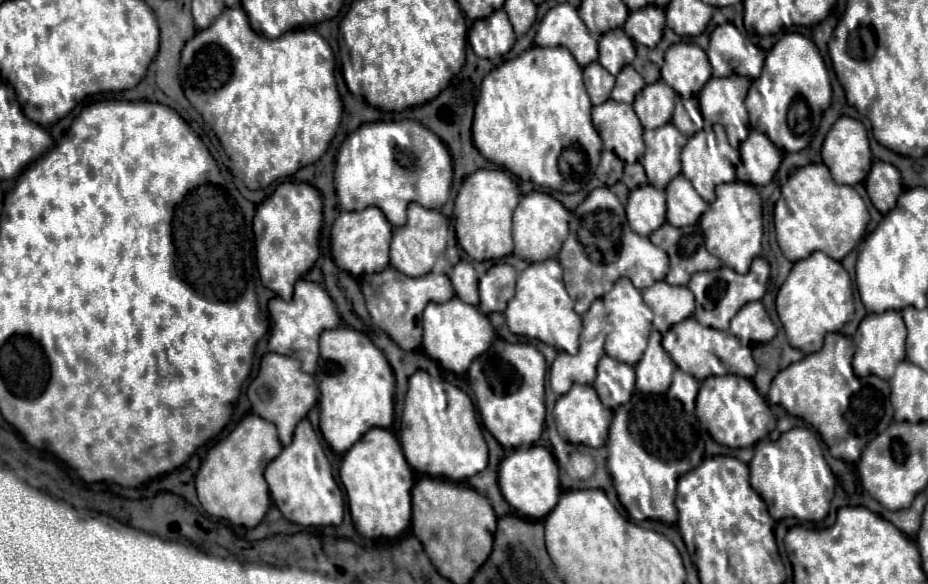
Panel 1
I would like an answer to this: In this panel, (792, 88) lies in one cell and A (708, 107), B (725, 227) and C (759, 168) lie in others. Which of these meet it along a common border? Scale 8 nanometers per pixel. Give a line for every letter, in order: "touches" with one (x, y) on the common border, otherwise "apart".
A: touches (745, 106)
B: apart
C: touches (769, 139)

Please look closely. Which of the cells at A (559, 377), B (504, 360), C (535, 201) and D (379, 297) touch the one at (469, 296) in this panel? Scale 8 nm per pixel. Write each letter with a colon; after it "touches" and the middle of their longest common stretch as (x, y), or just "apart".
A: apart
B: apart
C: apart
D: touches (451, 283)

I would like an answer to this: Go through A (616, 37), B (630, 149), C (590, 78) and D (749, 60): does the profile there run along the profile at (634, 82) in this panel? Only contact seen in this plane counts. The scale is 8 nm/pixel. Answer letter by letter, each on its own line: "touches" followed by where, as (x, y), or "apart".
A: touches (622, 68)
B: touches (621, 102)
C: touches (613, 87)
D: apart

